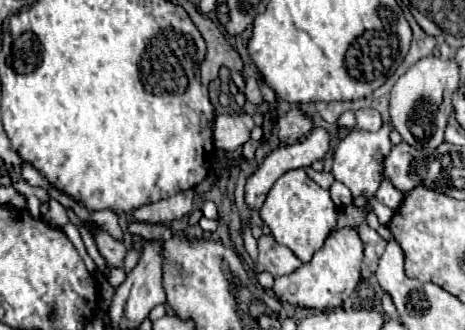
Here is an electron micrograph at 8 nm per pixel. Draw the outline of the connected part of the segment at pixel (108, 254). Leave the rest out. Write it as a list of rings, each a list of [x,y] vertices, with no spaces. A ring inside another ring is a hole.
[[[98,232],[94,234],[94,242],[98,246],[98,252],[102,254],[102,258],[110,264],[110,266],[116,266],[116,268],[122,268],[124,264],[124,258],[126,258],[126,248],[122,242],[114,240],[108,232]]]

